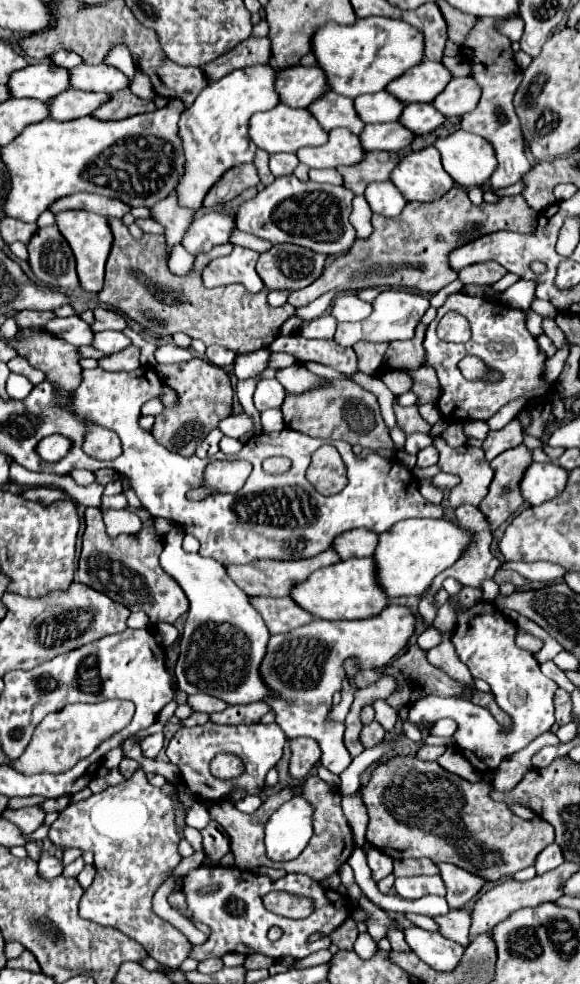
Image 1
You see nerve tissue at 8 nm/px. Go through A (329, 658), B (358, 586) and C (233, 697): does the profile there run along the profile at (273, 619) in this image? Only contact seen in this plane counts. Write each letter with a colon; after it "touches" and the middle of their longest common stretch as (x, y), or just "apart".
A: touches (294, 628)
B: touches (302, 607)
C: touches (260, 616)

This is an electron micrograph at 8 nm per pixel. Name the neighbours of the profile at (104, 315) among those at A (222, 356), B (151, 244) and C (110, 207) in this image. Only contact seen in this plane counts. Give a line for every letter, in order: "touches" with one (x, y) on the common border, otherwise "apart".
A: apart
B: touches (116, 310)
C: apart

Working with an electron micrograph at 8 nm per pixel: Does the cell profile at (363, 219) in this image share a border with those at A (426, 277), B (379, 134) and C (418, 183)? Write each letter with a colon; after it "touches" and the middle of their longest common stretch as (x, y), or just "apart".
A: touches (371, 232)
B: apart
C: apart

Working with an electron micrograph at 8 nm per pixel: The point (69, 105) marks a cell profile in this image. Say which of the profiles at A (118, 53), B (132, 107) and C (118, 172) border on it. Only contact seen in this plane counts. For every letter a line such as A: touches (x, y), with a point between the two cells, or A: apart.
A: apart
B: touches (102, 104)
C: touches (70, 119)

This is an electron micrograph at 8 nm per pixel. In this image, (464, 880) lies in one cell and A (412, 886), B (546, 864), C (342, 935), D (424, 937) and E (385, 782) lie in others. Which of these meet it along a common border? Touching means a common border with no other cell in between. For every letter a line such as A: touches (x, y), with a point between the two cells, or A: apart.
A: touches (444, 883)
B: apart
C: apart
D: apart
E: touches (465, 869)

